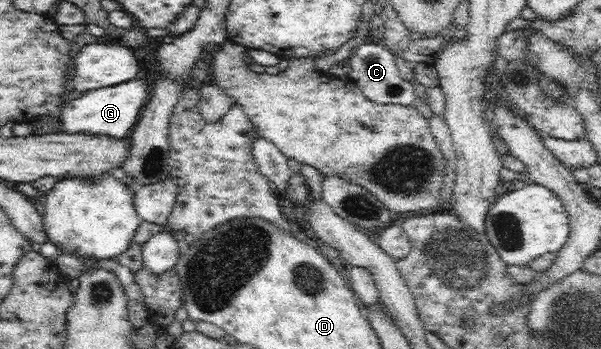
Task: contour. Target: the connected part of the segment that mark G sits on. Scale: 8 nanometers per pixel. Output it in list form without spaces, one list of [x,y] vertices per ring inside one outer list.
[[[130,79],[114,86],[100,87],[80,94],[80,97],[62,104],[62,114],[56,123],[67,133],[92,133],[116,139],[127,138],[138,122],[142,106],[148,102],[150,86],[141,79]]]

